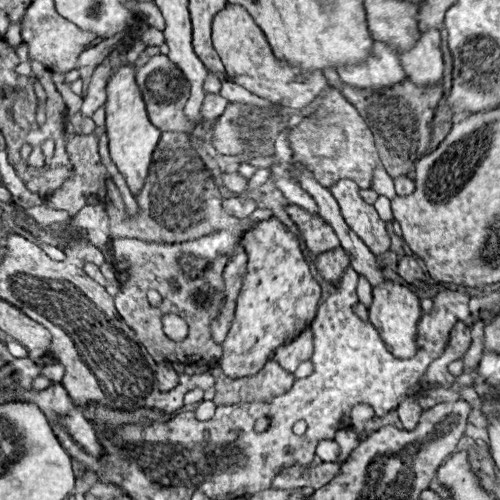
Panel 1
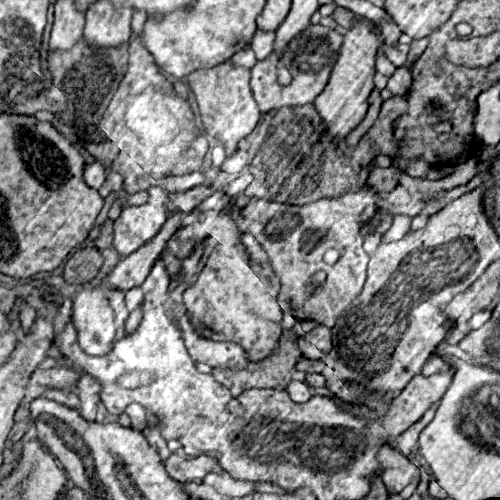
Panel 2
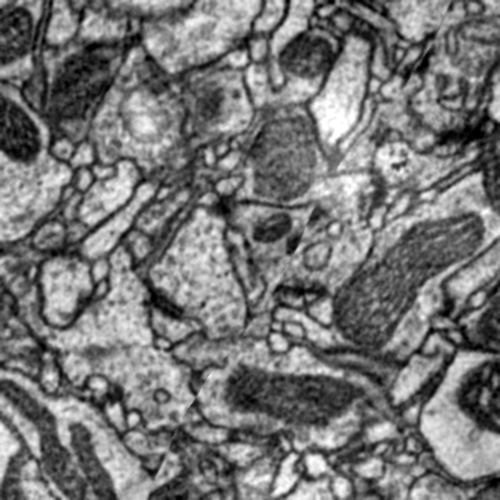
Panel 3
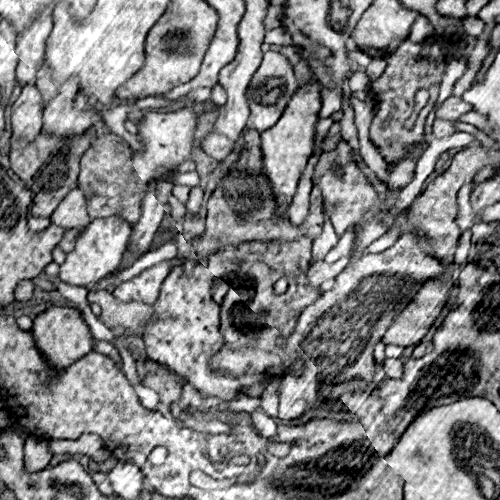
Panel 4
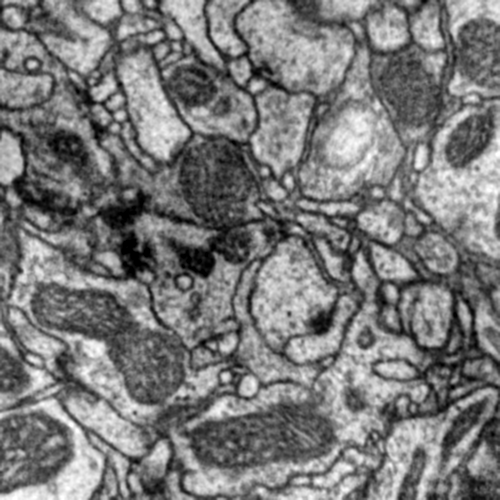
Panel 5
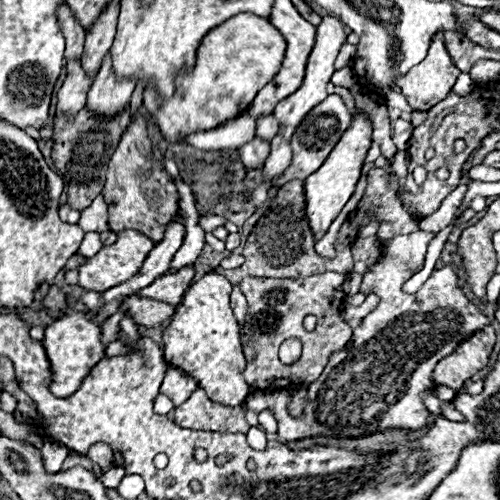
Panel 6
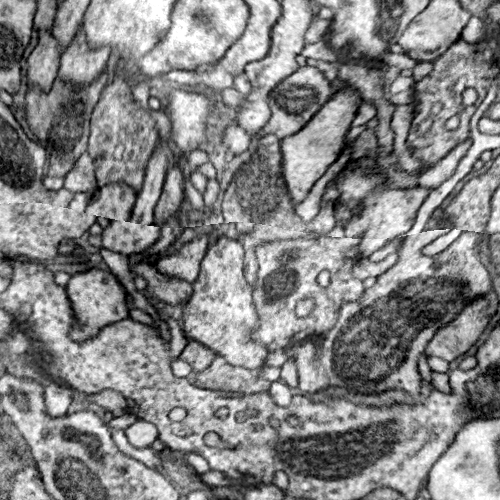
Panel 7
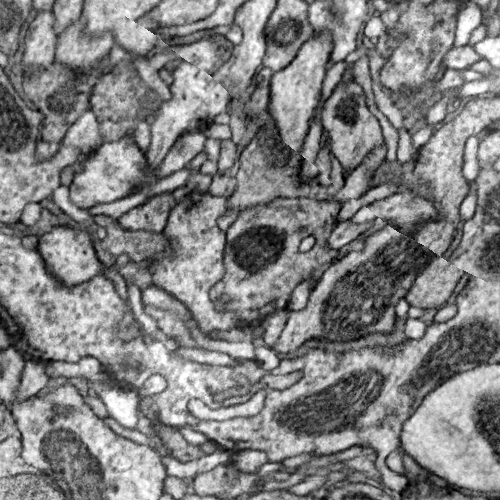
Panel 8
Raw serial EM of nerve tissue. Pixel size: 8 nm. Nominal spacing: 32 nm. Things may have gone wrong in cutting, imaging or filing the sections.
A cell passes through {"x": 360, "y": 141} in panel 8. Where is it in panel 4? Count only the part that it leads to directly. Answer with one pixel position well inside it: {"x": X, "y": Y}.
{"x": 346, "y": 191}

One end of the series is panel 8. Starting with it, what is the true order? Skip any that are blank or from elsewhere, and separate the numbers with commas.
8, 4, 7, 6, 1, 3, 2, 5

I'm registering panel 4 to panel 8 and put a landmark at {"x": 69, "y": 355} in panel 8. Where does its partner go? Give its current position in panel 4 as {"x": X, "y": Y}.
{"x": 68, "y": 432}

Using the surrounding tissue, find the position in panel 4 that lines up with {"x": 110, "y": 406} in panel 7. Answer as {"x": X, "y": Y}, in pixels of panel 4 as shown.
{"x": 91, "y": 452}

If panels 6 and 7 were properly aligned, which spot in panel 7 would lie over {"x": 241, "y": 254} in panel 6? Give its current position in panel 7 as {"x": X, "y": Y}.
{"x": 220, "y": 209}

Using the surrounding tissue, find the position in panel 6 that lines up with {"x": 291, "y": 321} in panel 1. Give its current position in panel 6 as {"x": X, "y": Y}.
{"x": 188, "y": 357}

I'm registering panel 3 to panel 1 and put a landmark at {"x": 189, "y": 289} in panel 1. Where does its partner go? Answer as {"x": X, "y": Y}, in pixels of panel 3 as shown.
{"x": 280, "y": 249}

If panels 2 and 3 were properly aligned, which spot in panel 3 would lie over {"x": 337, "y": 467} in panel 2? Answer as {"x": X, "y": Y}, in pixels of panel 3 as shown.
{"x": 314, "y": 419}

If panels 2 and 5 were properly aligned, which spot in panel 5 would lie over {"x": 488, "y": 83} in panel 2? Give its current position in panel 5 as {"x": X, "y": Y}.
{"x": 10, "y": 122}

